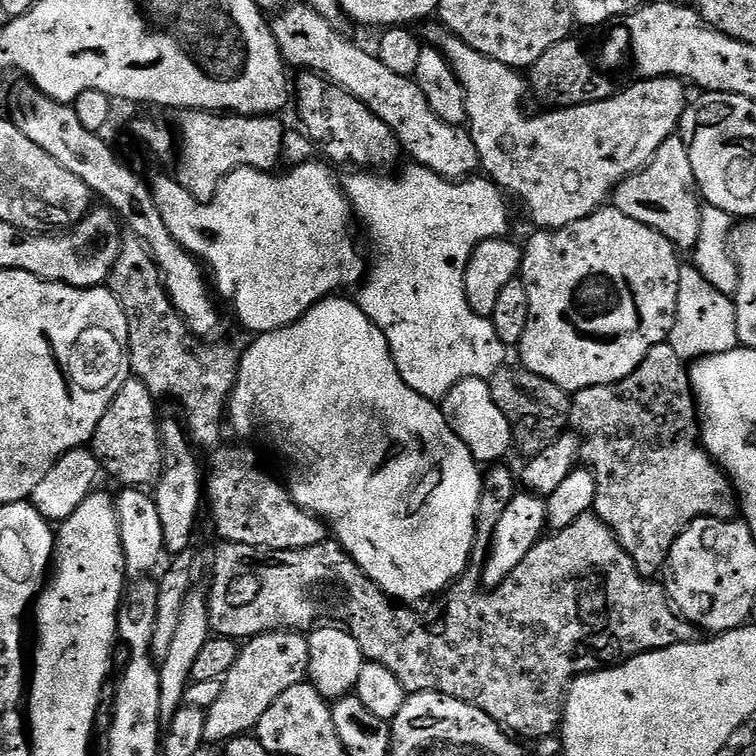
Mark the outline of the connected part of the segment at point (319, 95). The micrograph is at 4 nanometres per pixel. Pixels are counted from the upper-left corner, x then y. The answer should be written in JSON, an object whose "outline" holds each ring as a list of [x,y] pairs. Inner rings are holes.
{"outline":[[[304,70],[297,76],[300,77],[294,80],[294,104],[296,100],[296,108],[304,119],[303,127],[310,133],[313,145],[319,151],[321,148],[333,165],[357,164],[355,167],[360,170],[372,170],[377,166],[391,169],[388,167],[402,156],[400,142],[396,133],[382,122],[382,118],[378,118],[378,114],[374,114],[374,110],[318,72]]]}

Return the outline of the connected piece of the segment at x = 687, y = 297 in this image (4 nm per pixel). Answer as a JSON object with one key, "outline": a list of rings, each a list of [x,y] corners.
{"outline":[[[695,266],[681,267],[676,325],[670,330],[667,343],[672,344],[674,351],[686,362],[729,352],[740,344],[733,297],[716,290]]]}

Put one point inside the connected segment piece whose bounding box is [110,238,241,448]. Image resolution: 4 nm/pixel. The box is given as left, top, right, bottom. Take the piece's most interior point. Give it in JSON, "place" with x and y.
{"place":[166,356]}

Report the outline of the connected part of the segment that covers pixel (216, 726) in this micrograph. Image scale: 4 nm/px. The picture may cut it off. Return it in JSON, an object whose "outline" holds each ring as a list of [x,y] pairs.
{"outline":[[[300,630],[263,632],[254,636],[239,649],[234,666],[222,678],[222,694],[218,702],[206,709],[205,741],[223,746],[236,737],[251,733],[256,723],[274,706],[278,694],[286,694],[290,686],[305,683],[310,662],[308,638]]]}

